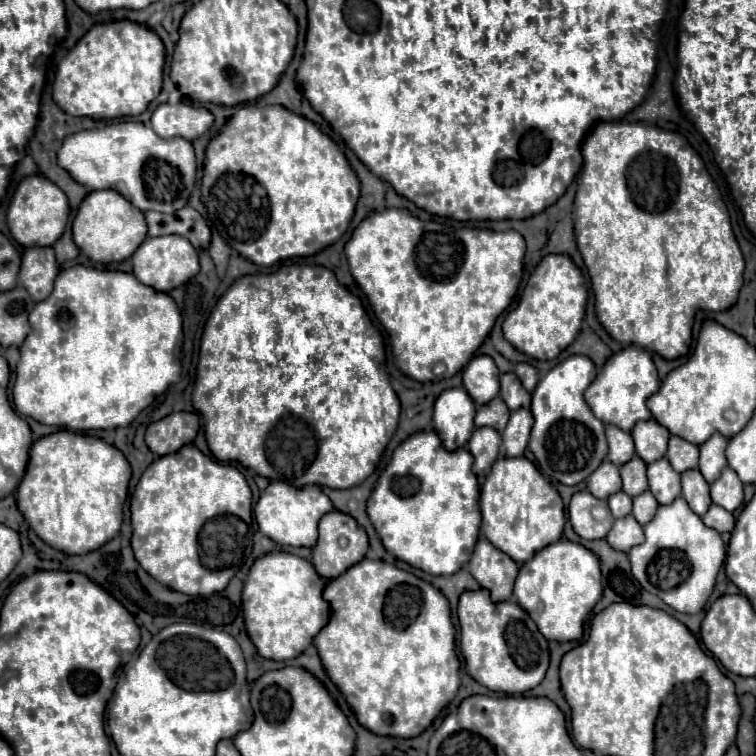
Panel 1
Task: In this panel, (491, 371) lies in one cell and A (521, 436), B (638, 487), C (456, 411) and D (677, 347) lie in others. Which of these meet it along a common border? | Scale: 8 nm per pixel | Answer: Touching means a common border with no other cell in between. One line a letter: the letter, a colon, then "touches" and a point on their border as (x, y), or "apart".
A: apart
B: apart
C: touches (470, 396)
D: apart

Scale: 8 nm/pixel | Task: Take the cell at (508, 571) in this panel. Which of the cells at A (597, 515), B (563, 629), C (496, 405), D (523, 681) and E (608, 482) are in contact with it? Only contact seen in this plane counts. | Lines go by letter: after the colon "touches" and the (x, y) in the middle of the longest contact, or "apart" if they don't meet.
A: apart
B: touches (515, 582)
C: apart
D: touches (491, 596)
E: apart

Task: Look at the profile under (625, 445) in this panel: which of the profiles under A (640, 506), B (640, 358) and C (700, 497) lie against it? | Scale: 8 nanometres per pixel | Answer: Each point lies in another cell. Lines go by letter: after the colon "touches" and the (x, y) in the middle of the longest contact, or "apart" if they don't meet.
A: apart
B: touches (618, 427)
C: apart

